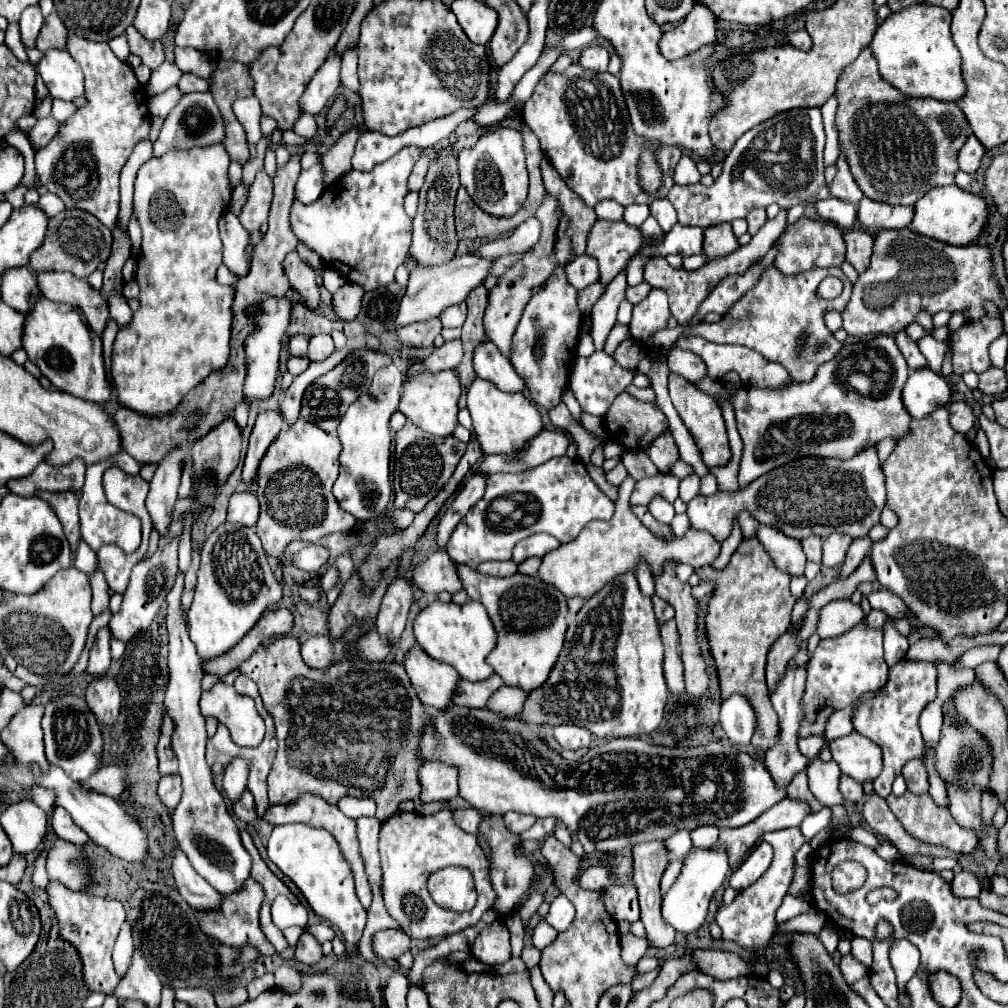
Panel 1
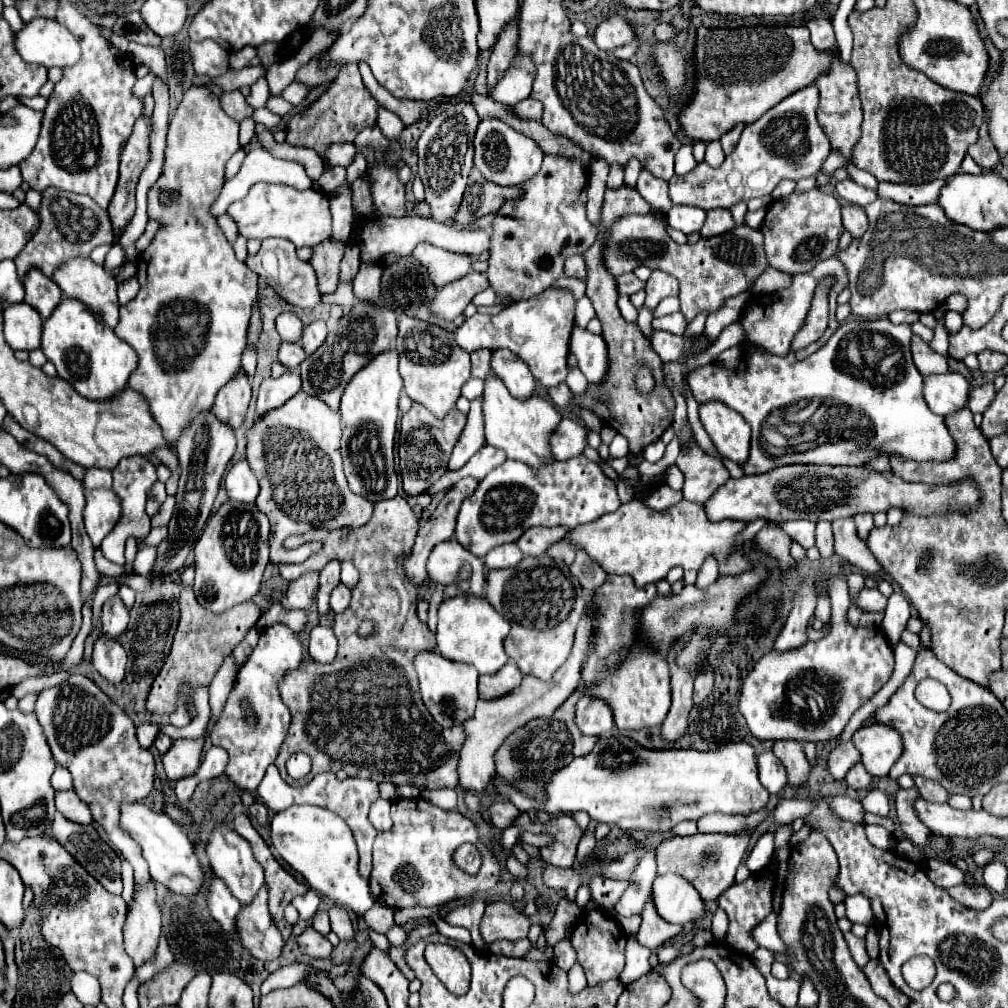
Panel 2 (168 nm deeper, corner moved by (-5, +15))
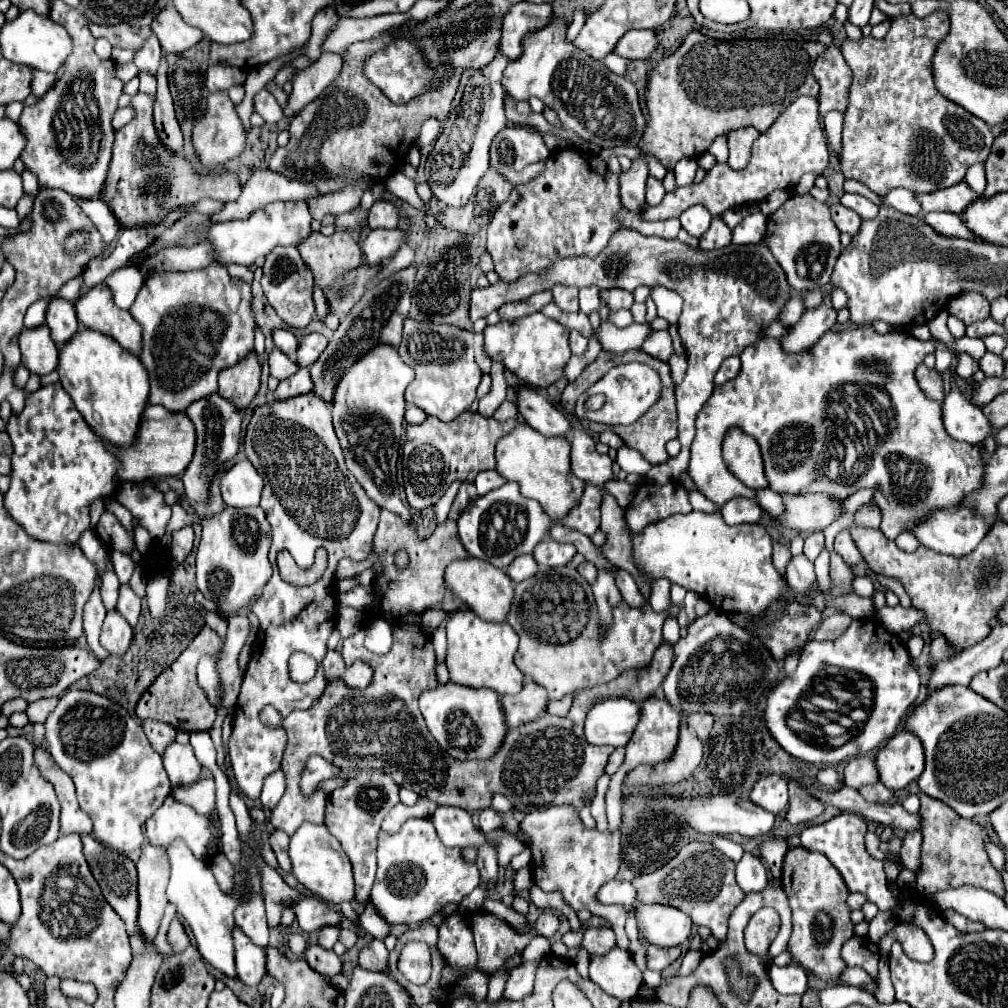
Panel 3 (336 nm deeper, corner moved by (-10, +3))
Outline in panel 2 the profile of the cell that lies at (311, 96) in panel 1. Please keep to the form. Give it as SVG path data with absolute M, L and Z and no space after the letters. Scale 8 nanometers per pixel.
M294 81L294 83L290 83L290 85L282 91L282 97L284 97L286 101L290 101L292 105L302 105L302 101L308 97L310 91L312 91L310 85L304 85L304 83L300 83L300 81Z

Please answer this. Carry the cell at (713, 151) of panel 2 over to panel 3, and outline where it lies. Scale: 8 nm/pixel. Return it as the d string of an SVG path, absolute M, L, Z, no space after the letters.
M723 135L723 137L717 137L717 139L713 141L713 145L709 147L709 153L713 153L713 155L717 157L719 163L727 161L727 155L729 155L729 149L727 149L727 137L725 137L725 135Z

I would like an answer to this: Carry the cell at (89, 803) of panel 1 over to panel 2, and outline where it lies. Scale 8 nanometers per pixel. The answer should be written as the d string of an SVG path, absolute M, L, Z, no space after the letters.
M134 803L134 805L122 805L120 813L120 825L122 829L142 847L142 857L150 865L150 875L154 881L162 883L174 893L180 895L196 895L202 889L202 869L192 853L192 843L190 839L180 831L180 827L170 821L170 817L162 811L152 811L144 803Z

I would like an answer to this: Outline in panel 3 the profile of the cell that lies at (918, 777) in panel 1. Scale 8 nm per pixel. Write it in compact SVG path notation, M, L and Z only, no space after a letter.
M921 793L919 797L921 797L919 817L921 817L923 845L921 845L921 867L919 873L915 873L917 891L935 893L959 885L973 885L973 887L987 889L997 897L1003 897L1005 895L1003 877L991 865L985 851L985 841L989 839L987 829L975 821L967 821L959 817L951 807L943 805L943 801L935 801L925 793Z

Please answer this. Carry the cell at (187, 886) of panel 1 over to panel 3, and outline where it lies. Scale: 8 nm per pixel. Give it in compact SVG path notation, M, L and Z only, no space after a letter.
M237 927L233 931L233 941L235 941L235 961L237 961L239 979L249 987L259 985L261 979L267 975L265 951L255 947L247 939L247 935L243 935Z

